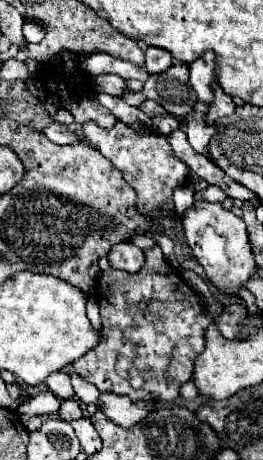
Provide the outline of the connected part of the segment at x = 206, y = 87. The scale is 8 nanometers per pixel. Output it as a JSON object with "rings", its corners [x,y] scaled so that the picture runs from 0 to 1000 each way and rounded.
{"rings":[[[779,113],[764,126],[749,126],[726,143],[719,143],[726,170],[719,183],[741,196],[749,213],[779,226],[810,222],[810,191],[802,183],[825,178],[825,139],[817,139],[817,117],[810,113]]]}

